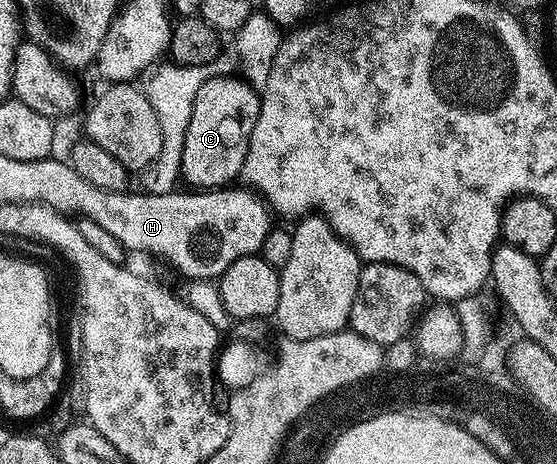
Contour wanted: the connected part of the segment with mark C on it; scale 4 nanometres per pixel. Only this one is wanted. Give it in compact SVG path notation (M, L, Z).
M212 76L202 84L200 91L196 91L188 135L184 135L181 175L181 180L187 181L191 190L220 189L239 180L262 99L259 90L238 77Z

